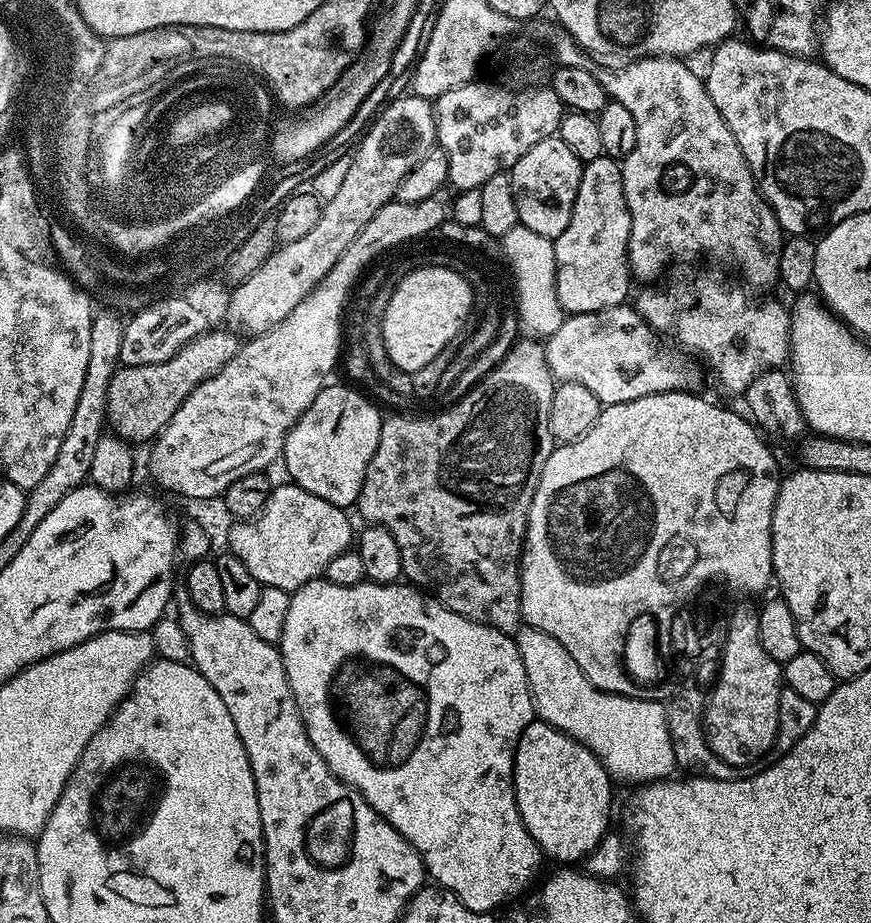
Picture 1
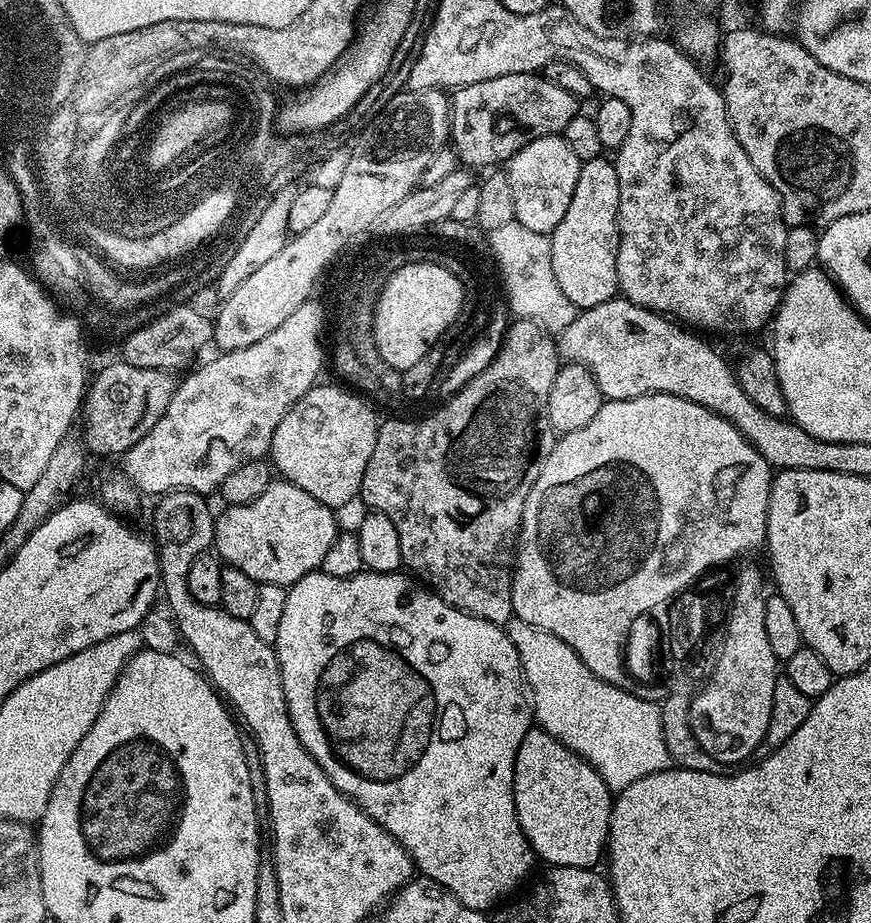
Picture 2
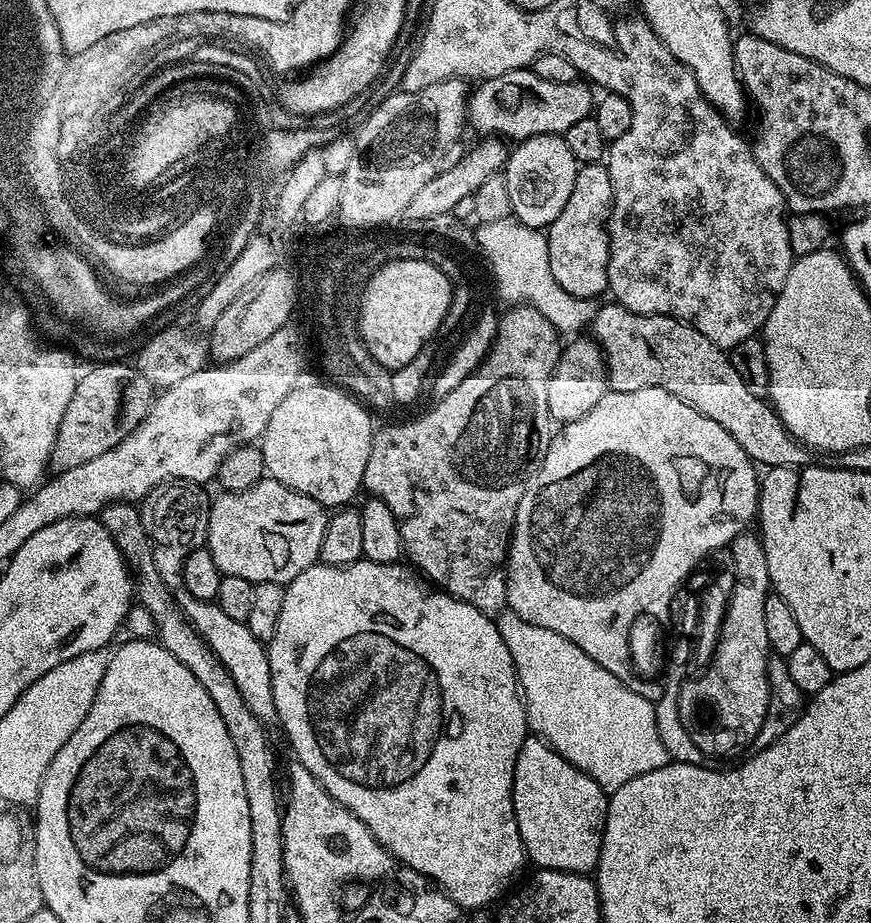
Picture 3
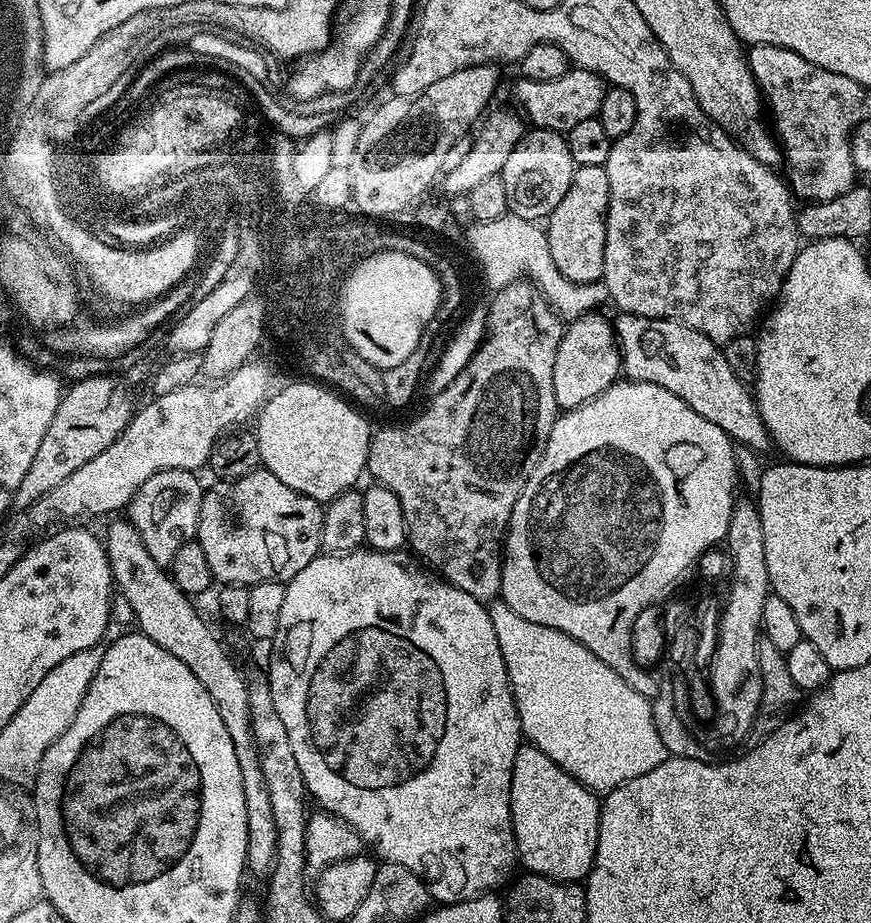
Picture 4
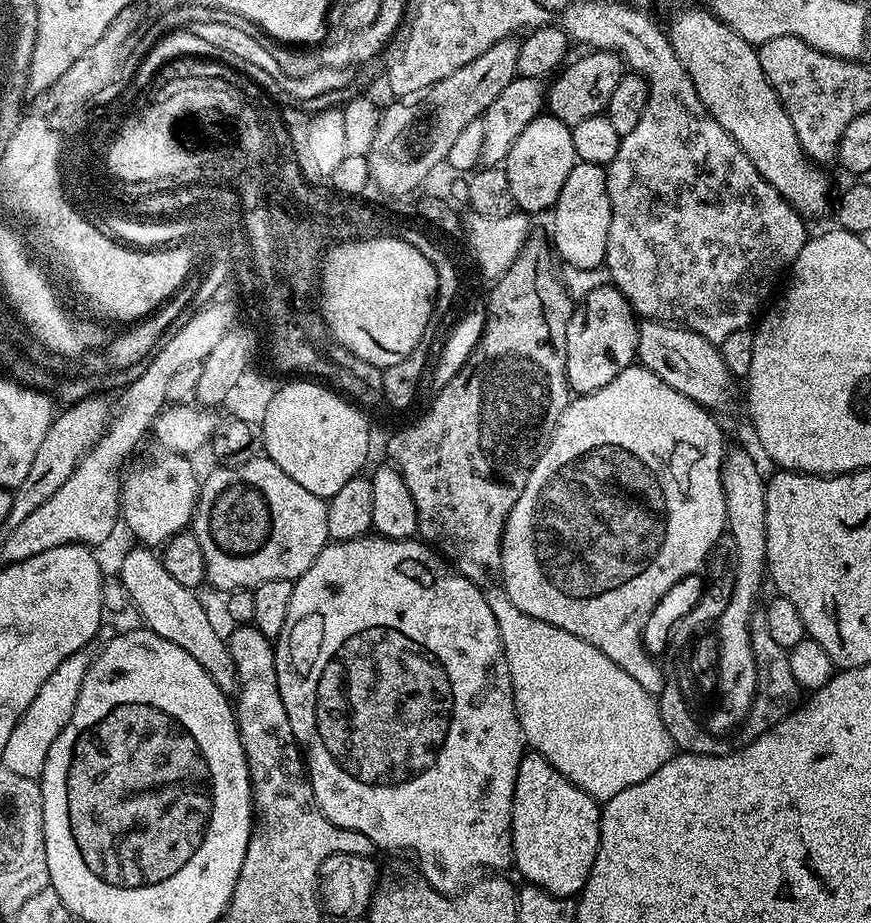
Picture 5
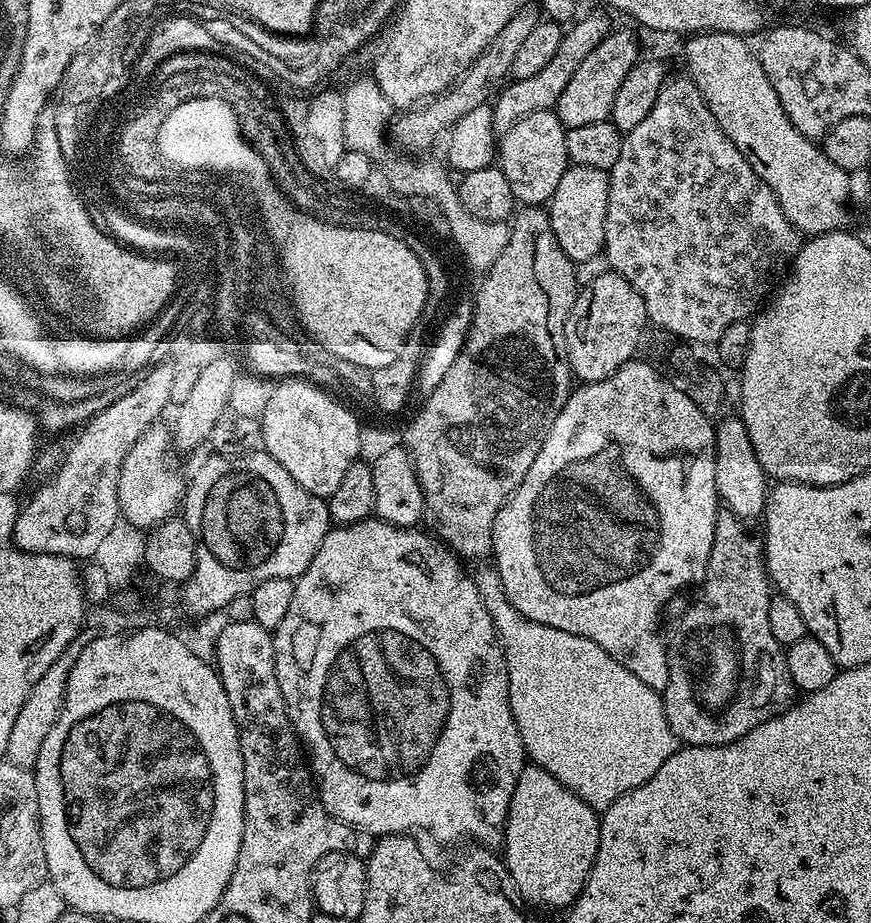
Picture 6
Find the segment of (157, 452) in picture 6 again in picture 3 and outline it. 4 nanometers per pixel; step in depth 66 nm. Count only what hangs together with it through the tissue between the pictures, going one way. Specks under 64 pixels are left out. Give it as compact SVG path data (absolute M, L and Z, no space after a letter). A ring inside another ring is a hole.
M170 480L166 484L158 485L139 501L142 526L146 530L148 541L152 544L154 566L162 582L175 598L177 606L180 607L180 613L190 622L192 629L204 639L206 646L210 646L218 662L222 662L222 666L234 680L234 686L238 686L242 698L246 698L250 714L254 714L254 718L268 726L271 725L270 722L276 720L276 707L274 690L270 686L270 662L265 641L254 638L245 621L230 618L209 601L194 598L194 594L190 594L190 590L186 590L182 582L182 566L186 558L190 558L194 550L205 547L208 539L210 496L204 491L201 485L190 484L186 480Z

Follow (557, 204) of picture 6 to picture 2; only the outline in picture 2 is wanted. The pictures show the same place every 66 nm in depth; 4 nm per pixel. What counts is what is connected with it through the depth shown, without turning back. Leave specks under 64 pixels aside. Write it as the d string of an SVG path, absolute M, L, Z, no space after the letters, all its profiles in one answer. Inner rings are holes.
M603 155L585 160L581 163L578 183L574 186L574 198L570 198L570 207L562 222L550 233L552 249L550 258L554 266L554 278L558 278L558 286L562 286L562 294L570 298L577 310L593 308L598 302L611 300L618 292L618 170L611 159L604 160Z

